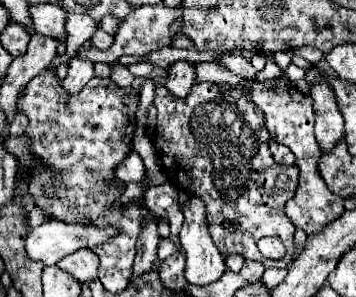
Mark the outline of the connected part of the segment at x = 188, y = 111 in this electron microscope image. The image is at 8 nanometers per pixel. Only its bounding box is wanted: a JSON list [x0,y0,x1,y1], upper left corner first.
[152,82,298,268]

